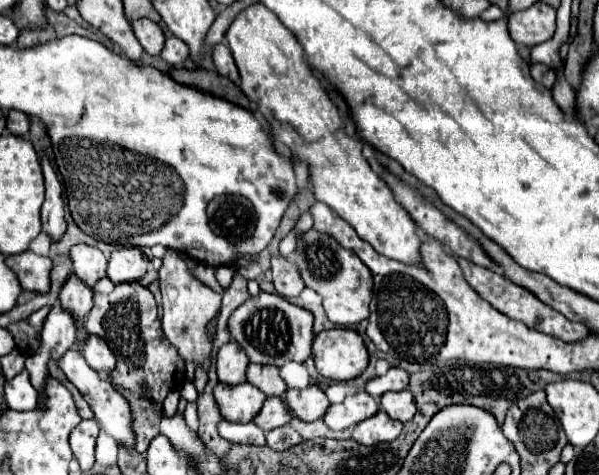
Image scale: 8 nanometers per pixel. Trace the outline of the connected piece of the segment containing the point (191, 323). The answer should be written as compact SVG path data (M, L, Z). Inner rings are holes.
M167 249L163 257L163 267L159 269L159 283L161 283L163 319L161 329L169 343L177 347L177 353L185 363L193 363L195 367L201 367L205 373L209 373L211 367L211 347L213 337L209 335L209 325L219 313L221 307L221 295L215 293L211 287L195 279L185 263L185 257L173 249Z

